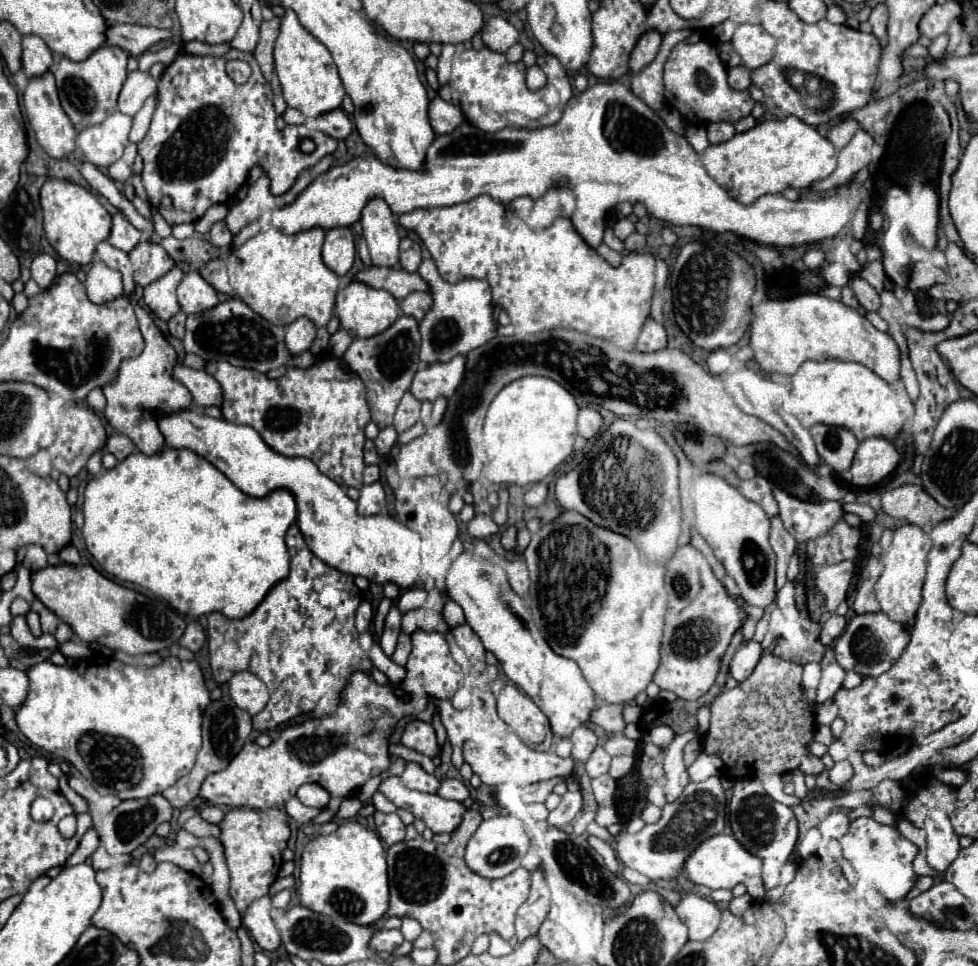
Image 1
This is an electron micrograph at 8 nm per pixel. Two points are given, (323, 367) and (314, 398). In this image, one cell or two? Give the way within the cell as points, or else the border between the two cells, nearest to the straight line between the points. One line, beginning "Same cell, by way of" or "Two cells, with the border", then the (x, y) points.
Same cell, by way of (314, 381)

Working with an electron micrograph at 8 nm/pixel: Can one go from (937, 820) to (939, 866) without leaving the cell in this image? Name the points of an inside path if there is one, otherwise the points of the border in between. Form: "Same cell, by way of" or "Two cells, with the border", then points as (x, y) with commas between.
Same cell, by way of (947, 831)

